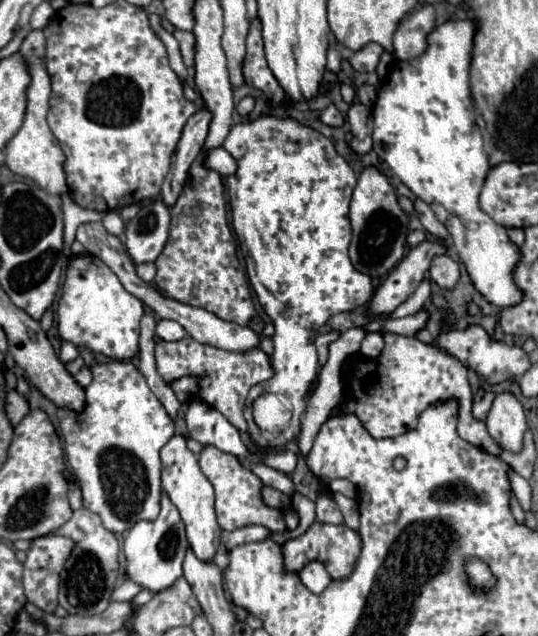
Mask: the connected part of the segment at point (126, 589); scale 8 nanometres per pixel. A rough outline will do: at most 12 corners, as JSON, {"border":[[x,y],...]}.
{"border":[[125,579],[115,587],[113,601],[131,601],[139,585]]}

